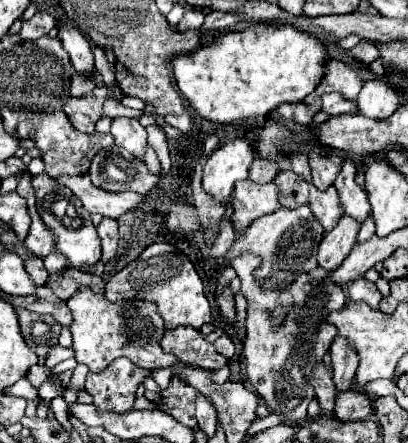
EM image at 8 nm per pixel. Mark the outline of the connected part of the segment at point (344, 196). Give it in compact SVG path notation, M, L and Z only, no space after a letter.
M345 160L333 186L339 194L343 216L351 216L357 222L363 222L369 216L369 202L365 200L365 190L355 182L355 174L355 164L351 160Z

